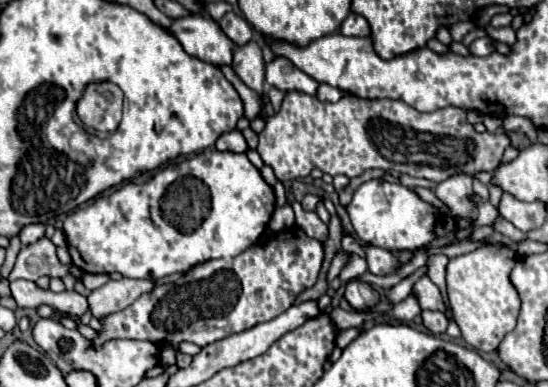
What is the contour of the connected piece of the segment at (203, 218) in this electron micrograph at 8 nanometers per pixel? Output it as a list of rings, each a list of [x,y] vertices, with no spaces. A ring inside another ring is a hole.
[[[207,148],[189,160],[171,164],[171,176],[183,178],[177,178],[169,188],[167,176],[155,176],[147,184],[129,182],[113,194],[101,196],[93,204],[69,214],[63,222],[63,232],[73,264],[83,272],[119,272],[125,278],[145,280],[187,272],[201,262],[237,256],[247,250],[263,234],[275,210],[275,192],[249,162],[247,154]],[[163,188],[167,188],[165,196]],[[161,198],[163,216],[167,216],[175,228],[161,216]],[[177,228],[183,228],[183,234]]]

